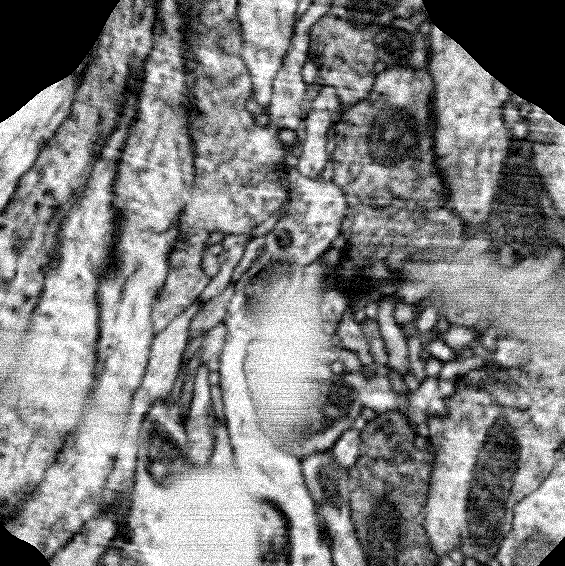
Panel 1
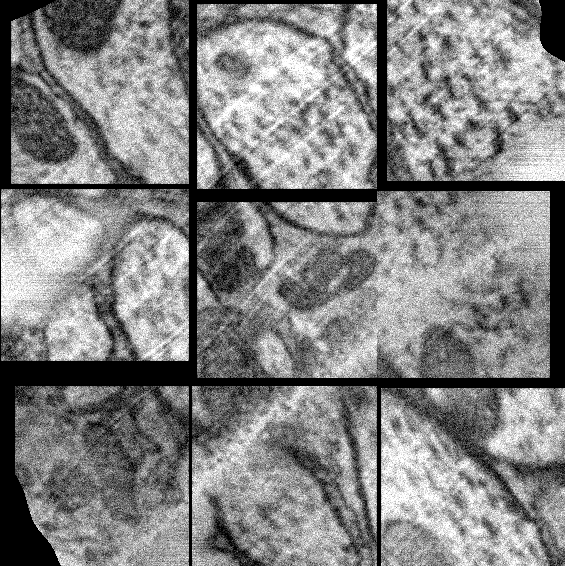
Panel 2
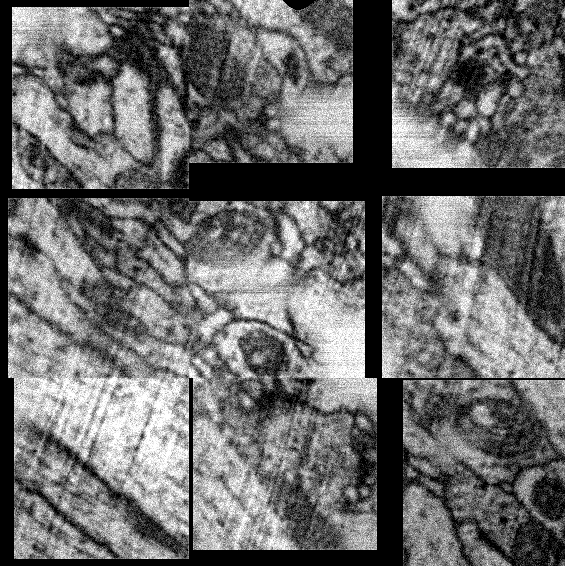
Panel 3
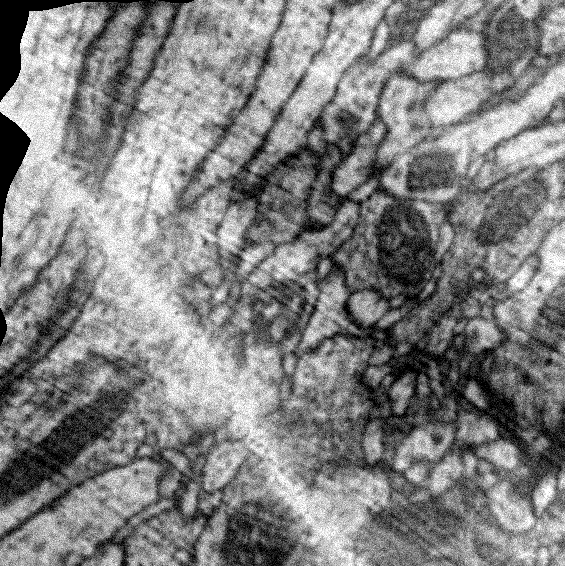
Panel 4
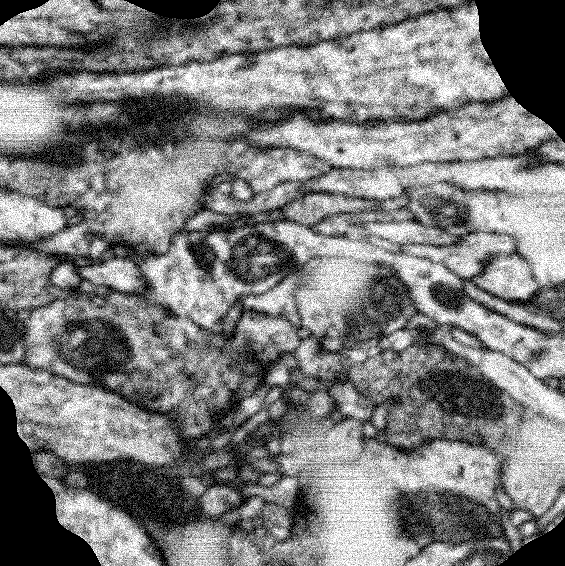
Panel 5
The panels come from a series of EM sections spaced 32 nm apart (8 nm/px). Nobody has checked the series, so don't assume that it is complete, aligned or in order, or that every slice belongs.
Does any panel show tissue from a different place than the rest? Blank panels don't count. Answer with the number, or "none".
2

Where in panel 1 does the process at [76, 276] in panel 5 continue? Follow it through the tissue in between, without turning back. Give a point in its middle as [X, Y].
[328, 100]

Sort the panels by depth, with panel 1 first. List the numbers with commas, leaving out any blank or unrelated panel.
1, 5, 4, 3

